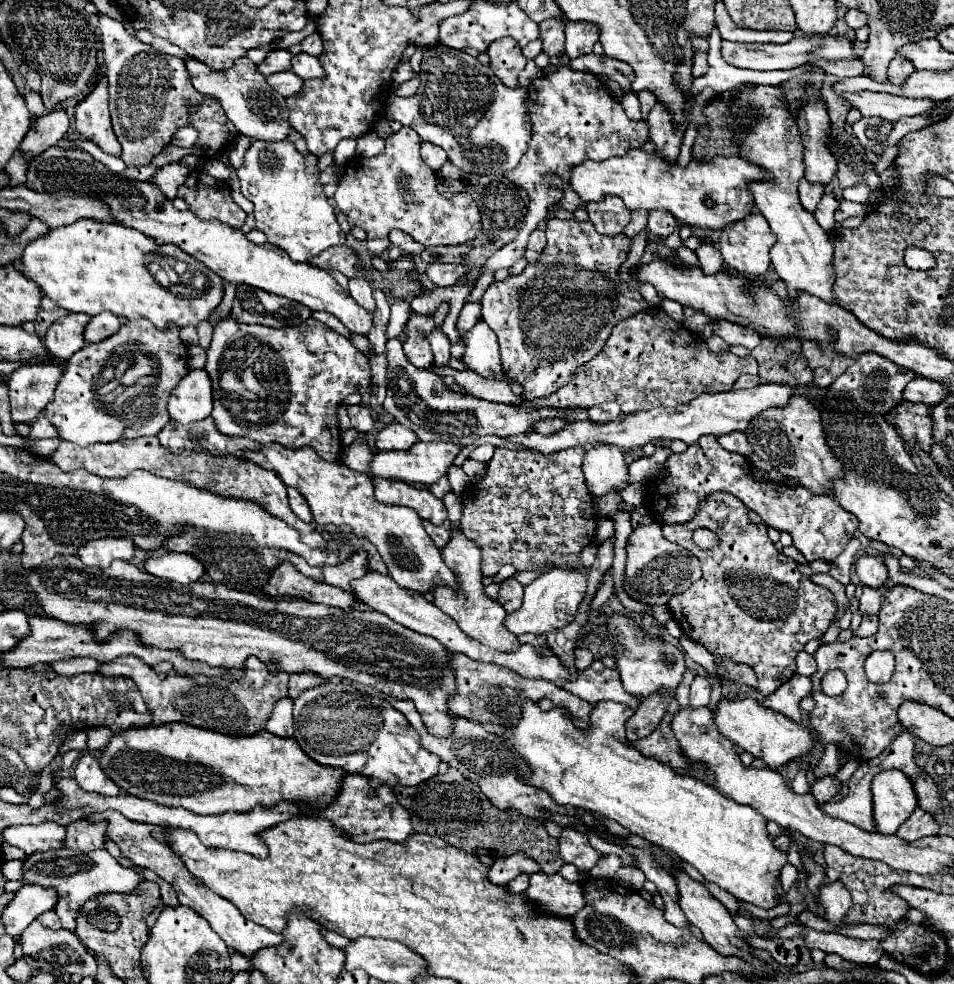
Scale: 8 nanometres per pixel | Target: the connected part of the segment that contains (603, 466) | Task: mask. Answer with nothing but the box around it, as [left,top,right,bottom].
[583,446,629,496]

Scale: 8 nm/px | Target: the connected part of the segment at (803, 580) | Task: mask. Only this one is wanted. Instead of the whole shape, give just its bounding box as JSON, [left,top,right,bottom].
[663,494,835,696]

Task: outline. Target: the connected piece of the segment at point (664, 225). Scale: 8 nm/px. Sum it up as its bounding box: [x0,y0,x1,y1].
[647,210,677,238]

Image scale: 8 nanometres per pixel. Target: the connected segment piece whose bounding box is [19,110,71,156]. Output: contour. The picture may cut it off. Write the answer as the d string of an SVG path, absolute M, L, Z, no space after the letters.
M53 110L37 120L37 126L27 132L19 148L29 156L37 156L47 148L57 146L65 138L69 124L71 120L67 116L67 110Z

